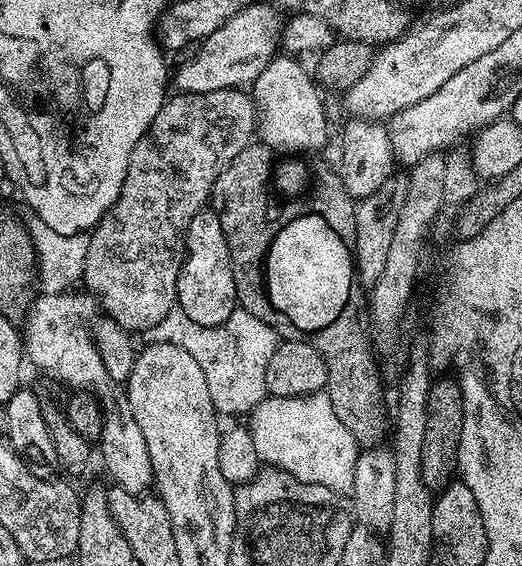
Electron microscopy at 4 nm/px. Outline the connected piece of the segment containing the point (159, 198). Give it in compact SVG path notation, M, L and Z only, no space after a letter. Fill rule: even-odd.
M233 89L217 90L212 98L209 93L183 93L179 98L171 97L163 101L160 112L156 112L144 136L136 140L118 198L89 235L86 259L83 257L80 262L81 281L86 281L87 288L91 290L89 293L96 299L105 317L126 332L149 331L151 326L160 324L160 320L175 309L178 271L186 253L186 231L190 228L192 216L207 205L206 197L210 198L215 189L217 176L228 158L226 149L230 146L230 137L234 134L233 149L237 151L244 149L256 134L256 106L249 97L245 98L245 93ZM229 114L234 114L234 122Z

